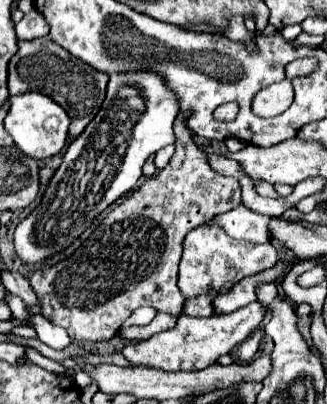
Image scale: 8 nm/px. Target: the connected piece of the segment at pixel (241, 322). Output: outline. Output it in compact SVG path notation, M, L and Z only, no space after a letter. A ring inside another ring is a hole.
M253 301L229 315L211 315L205 319L181 315L175 329L165 331L161 335L153 335L151 339L145 341L129 343L123 347L121 353L133 365L153 367L163 371L199 371L213 365L221 355L231 353L237 345L241 345L259 327L265 313L267 313L265 307L259 301Z

